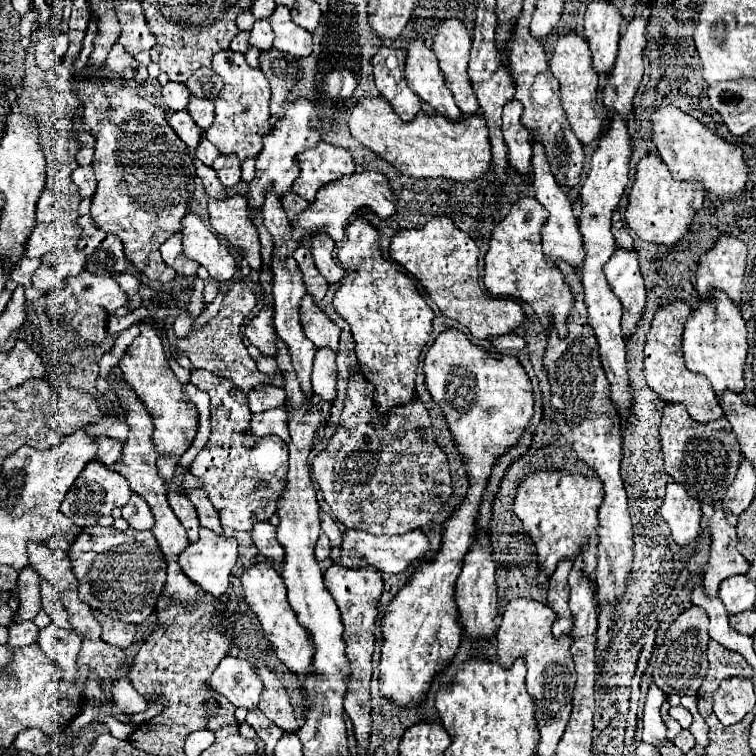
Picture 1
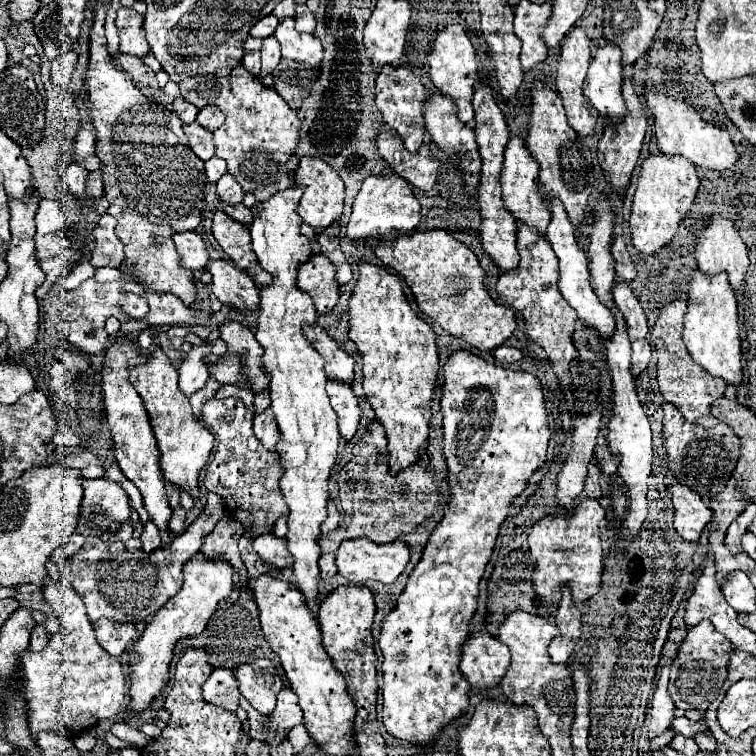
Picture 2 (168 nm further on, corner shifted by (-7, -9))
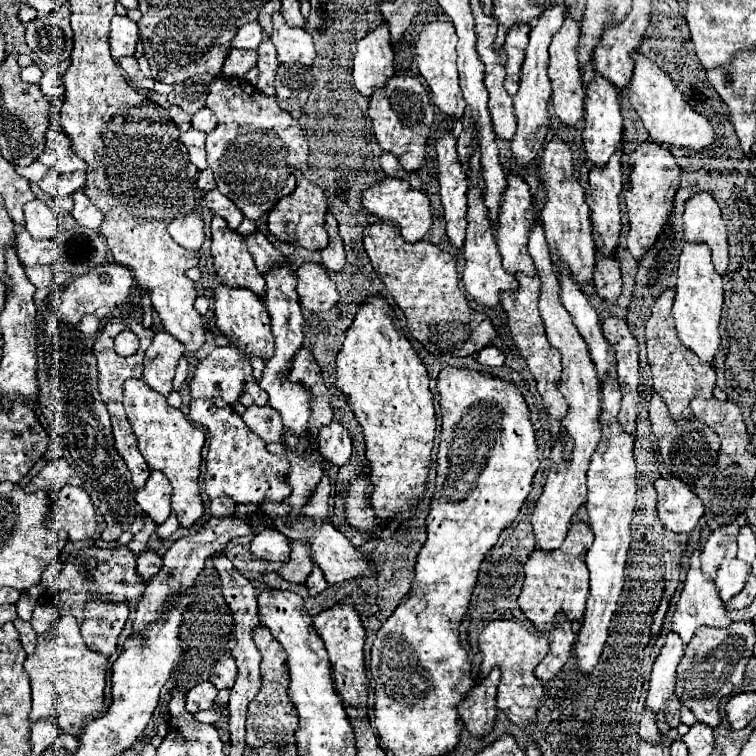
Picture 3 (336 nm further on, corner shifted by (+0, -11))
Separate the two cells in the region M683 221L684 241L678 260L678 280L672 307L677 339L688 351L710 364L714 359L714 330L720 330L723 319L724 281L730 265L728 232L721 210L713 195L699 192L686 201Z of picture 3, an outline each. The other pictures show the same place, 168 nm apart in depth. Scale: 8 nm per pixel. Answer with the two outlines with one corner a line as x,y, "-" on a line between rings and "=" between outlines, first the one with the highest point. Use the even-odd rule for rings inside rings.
699,192
685,205
683,240
709,246
714,268
724,277
730,265
728,232
716,199
711,193
=
684,243
678,260
678,280
672,307
677,339
688,351
710,364
714,359
714,330
720,330
723,319
724,281
712,262
710,247
705,244

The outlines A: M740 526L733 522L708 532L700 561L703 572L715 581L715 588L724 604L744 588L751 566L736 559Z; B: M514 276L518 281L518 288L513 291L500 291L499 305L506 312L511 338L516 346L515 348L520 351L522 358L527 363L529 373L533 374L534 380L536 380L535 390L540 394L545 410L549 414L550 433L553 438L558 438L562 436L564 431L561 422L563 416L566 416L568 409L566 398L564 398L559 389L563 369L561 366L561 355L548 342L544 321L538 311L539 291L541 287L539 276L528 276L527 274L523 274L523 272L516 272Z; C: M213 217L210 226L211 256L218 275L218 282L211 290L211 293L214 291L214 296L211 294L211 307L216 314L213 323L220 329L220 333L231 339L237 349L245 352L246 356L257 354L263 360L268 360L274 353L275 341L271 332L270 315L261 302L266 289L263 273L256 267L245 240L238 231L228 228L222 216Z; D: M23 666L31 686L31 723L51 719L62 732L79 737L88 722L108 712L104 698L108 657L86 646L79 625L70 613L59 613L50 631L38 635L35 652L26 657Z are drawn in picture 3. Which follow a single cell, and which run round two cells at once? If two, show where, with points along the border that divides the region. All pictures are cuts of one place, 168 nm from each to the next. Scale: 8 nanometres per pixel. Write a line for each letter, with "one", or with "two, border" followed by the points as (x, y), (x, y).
A: two, border (735, 559), (727, 558), (719, 565), (715, 580)
B: one
C: two, border (218, 280), (220, 279), (231, 286), (240, 285), (247, 287), (260, 297)
D: one

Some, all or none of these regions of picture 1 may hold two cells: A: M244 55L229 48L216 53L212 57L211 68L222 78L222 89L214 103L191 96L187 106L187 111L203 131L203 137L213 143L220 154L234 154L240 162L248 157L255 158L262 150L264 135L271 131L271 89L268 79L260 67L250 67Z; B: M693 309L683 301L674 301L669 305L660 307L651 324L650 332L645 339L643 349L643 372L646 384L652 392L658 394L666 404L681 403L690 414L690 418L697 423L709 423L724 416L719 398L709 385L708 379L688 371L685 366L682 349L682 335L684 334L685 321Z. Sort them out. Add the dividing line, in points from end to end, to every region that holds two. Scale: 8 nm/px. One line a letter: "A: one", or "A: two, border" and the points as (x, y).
A: two, border (214, 103), (214, 117), (205, 132)
B: one

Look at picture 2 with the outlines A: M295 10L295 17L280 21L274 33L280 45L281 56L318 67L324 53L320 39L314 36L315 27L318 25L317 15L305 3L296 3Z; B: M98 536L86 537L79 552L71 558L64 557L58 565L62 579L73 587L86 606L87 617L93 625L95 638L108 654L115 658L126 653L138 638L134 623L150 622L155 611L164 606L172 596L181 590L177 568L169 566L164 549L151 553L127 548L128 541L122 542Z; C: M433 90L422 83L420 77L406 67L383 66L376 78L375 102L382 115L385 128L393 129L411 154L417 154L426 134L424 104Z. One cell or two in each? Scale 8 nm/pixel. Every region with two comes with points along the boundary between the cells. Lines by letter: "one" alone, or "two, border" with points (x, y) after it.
A: two, border (294, 17), (294, 25), (299, 31), (313, 33)
B: two, border (91, 622), (100, 618), (107, 618), (114, 621), (131, 621), (133, 623)
C: one

